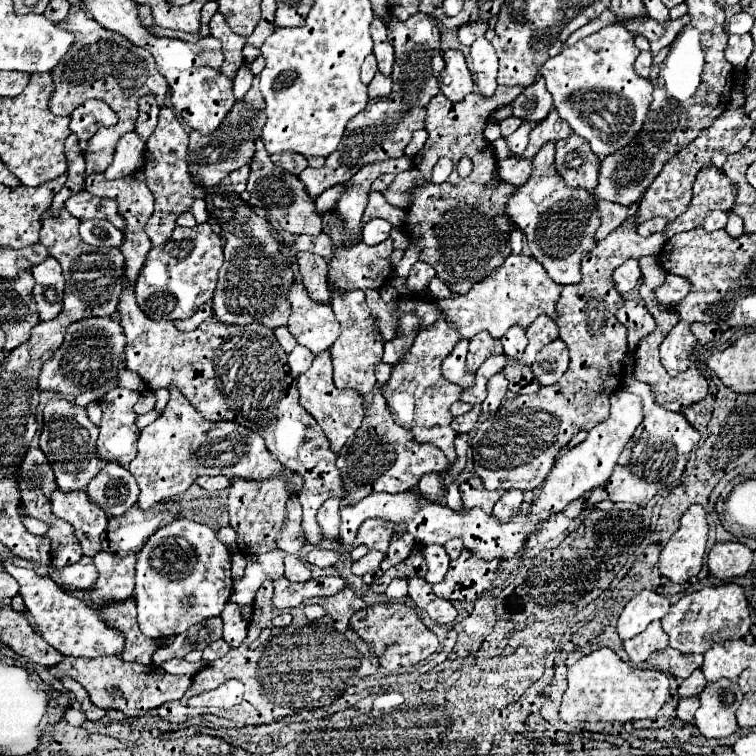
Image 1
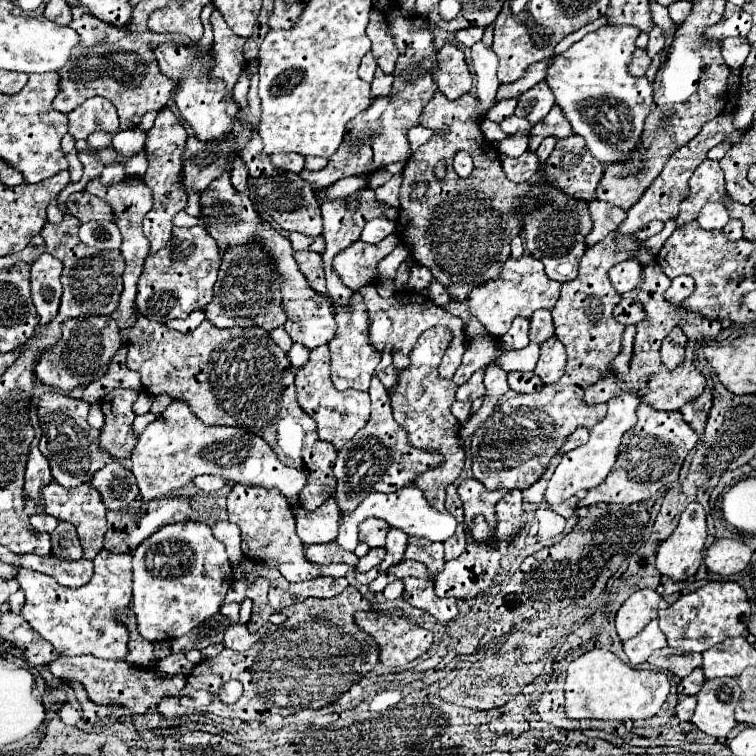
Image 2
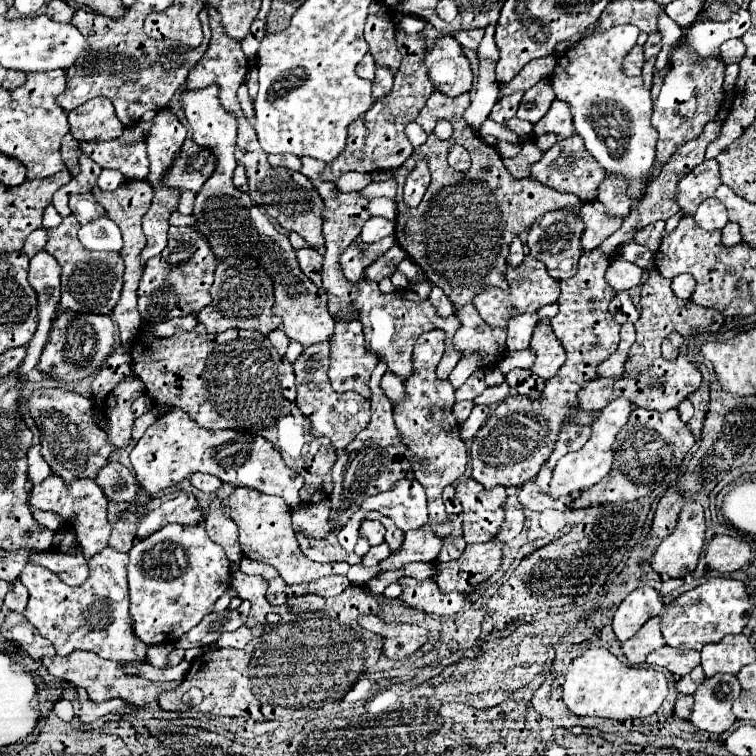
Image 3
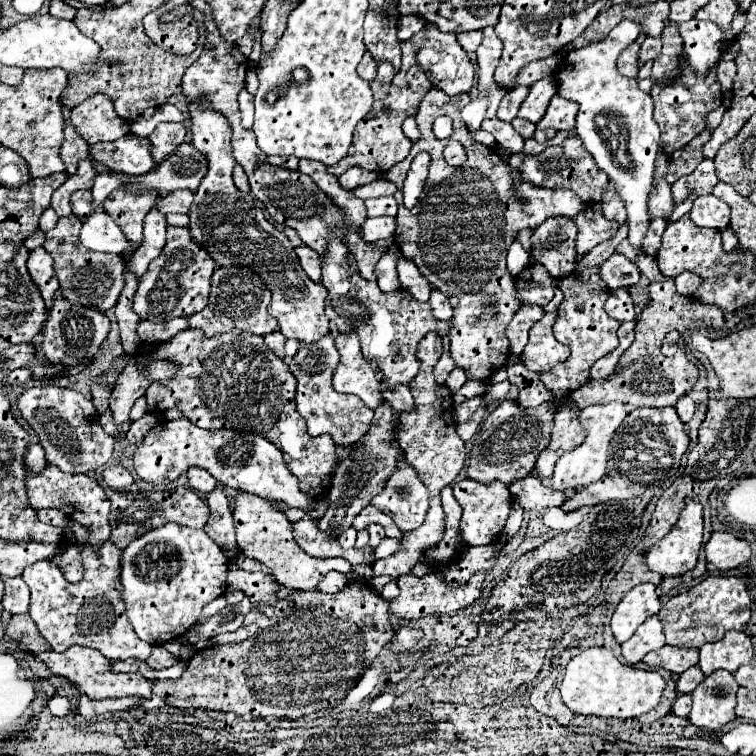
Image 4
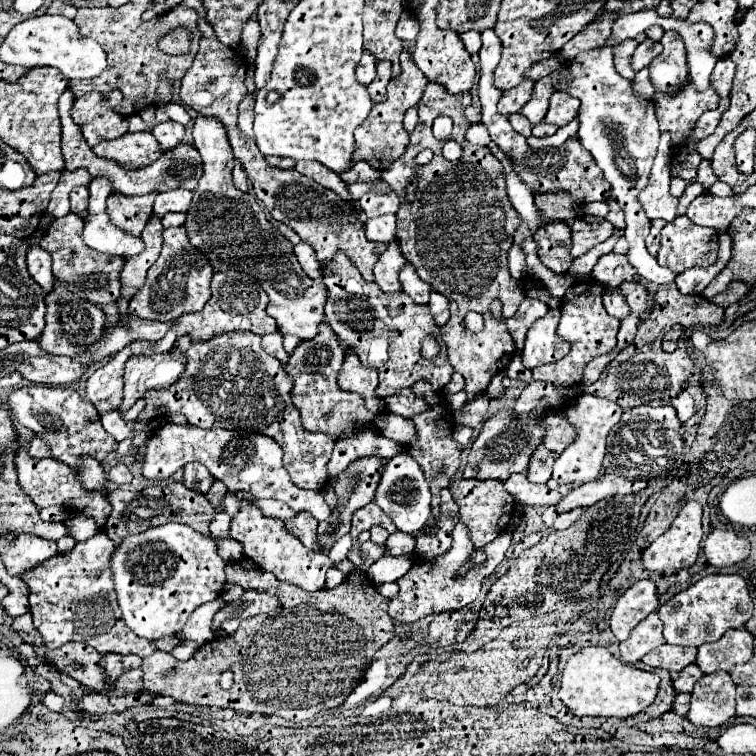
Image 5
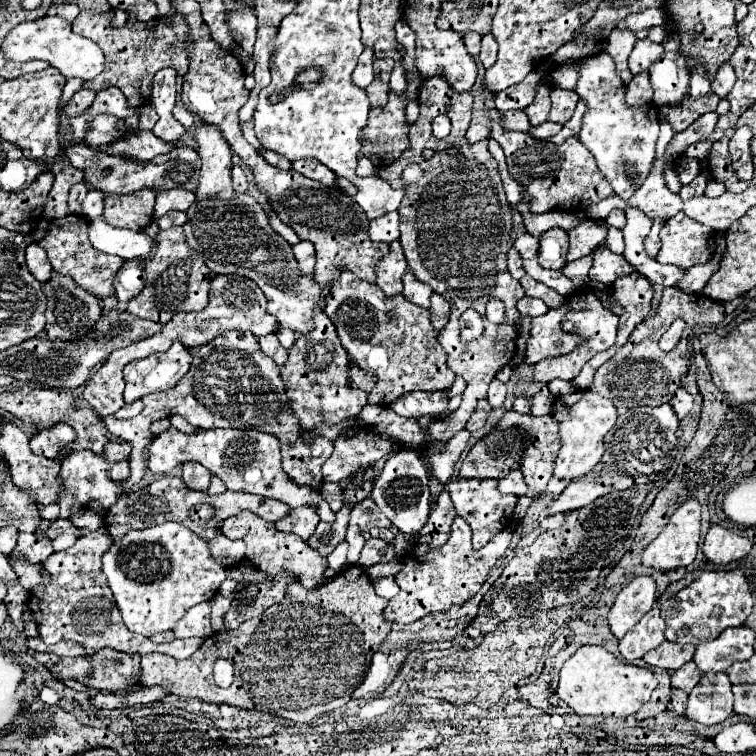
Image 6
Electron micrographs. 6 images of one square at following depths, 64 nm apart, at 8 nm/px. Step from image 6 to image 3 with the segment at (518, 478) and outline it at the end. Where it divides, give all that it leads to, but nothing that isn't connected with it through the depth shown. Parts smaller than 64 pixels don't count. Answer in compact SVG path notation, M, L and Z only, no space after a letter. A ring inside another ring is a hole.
M534 480L516 486L512 492L518 496L520 504L524 508L528 508L528 510L546 510L546 508L567 510L570 502L573 500L571 496L564 496L564 498L558 498L558 500L554 498L552 500L552 496L548 492L540 492L540 486Z

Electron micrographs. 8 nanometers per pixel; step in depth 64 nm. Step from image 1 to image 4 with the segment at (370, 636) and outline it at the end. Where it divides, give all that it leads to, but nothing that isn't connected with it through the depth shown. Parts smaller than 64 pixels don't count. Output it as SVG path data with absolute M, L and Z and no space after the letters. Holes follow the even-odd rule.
M402 626L402 628L398 628L398 634L392 640L392 650L394 652L408 652L408 650L412 650L412 646L416 646L416 642L420 638L422 638L420 630Z

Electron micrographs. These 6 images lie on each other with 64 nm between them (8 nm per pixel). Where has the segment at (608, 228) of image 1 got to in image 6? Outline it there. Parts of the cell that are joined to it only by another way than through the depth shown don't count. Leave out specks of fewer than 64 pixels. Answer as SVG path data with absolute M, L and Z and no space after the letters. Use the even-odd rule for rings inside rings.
M582 220L580 226L576 226L574 230L568 232L570 236L570 248L566 254L568 262L574 262L582 256L588 256L590 252L596 250L596 246L600 246L604 242L604 224L596 224L596 220Z

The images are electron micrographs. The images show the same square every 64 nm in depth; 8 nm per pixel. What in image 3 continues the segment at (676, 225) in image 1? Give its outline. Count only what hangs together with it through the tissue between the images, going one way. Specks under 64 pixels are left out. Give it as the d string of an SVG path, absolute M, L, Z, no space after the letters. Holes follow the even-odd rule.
M704 160L700 166L696 166L678 182L676 188L676 200L682 214L696 212L696 204L700 204L700 200L712 198L720 184L716 160Z

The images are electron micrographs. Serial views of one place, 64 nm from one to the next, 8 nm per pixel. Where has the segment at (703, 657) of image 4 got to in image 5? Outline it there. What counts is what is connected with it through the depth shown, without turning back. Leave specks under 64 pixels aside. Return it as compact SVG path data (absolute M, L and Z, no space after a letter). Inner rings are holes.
M746 628L728 630L718 642L702 644L698 648L696 664L704 674L712 674L748 662L752 658L752 652L754 652L754 636Z

